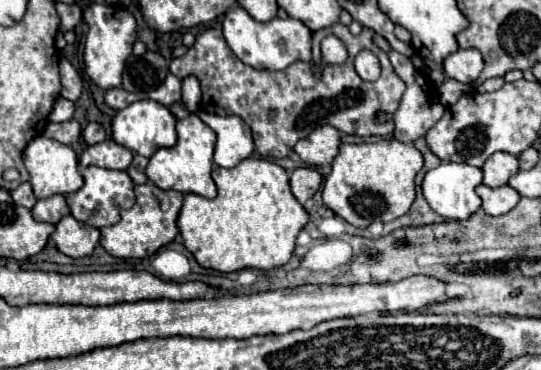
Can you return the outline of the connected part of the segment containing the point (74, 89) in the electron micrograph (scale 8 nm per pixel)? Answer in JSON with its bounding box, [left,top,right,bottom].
[59,59,82,101]

